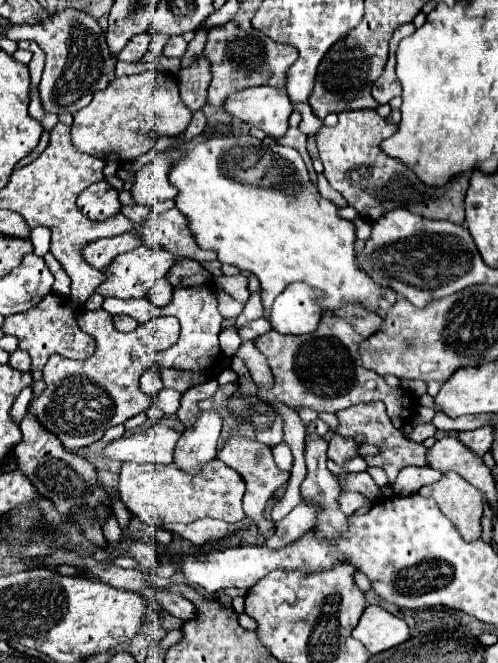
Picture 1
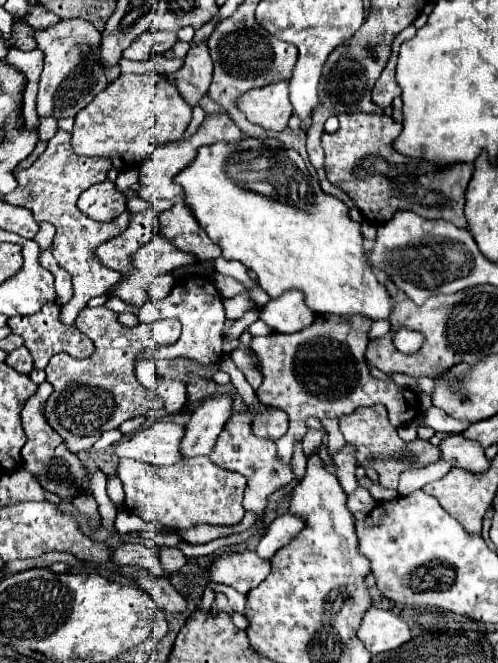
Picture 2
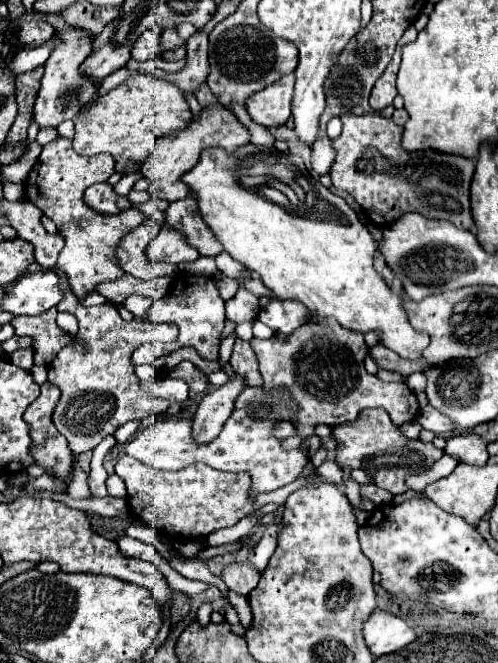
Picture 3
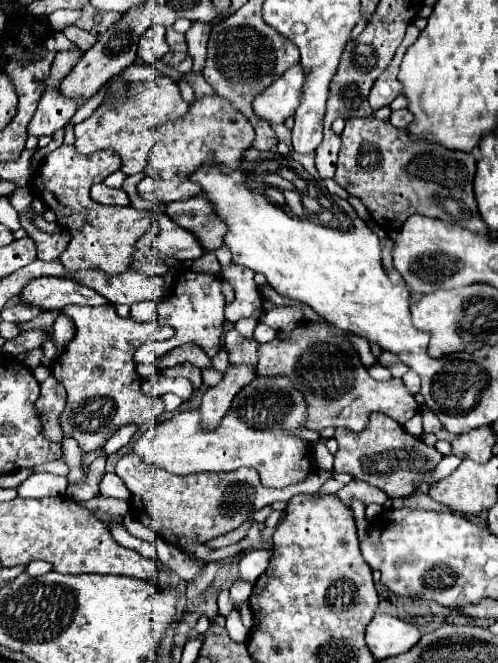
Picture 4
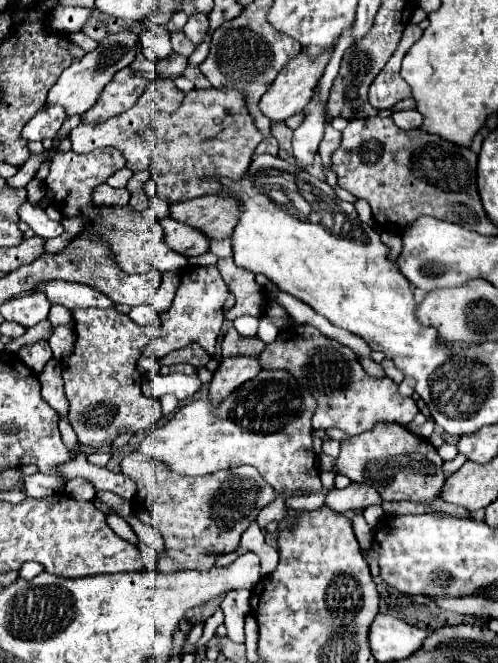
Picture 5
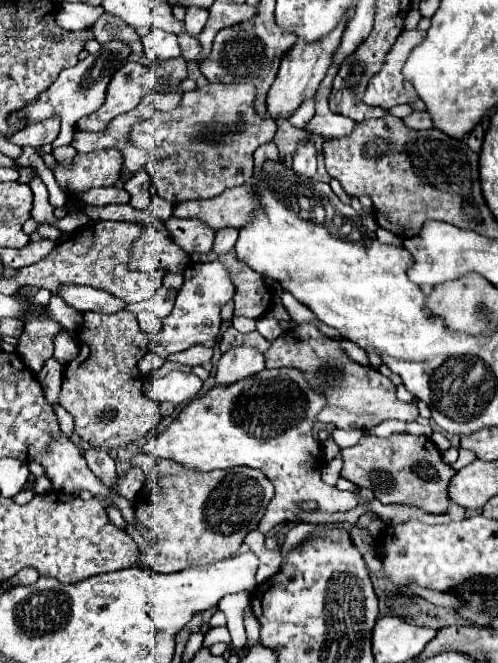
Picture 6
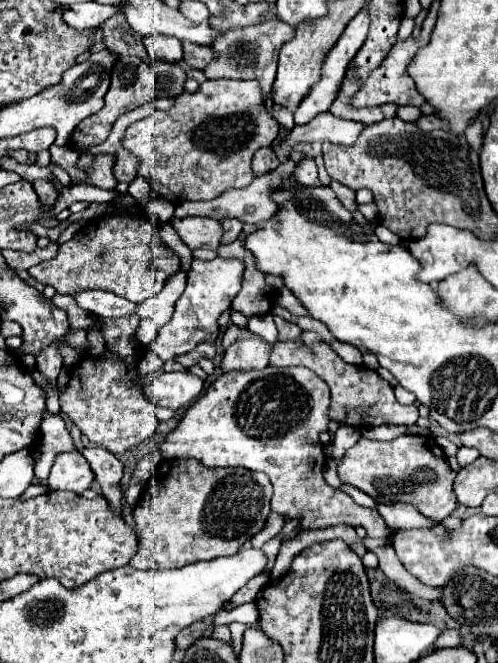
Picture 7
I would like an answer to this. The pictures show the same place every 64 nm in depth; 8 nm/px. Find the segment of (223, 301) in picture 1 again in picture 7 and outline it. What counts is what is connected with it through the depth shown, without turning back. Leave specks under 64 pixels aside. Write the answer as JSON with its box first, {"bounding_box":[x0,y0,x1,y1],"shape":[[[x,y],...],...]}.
{"bounding_box":[216,226,276,318],"shape":[[[244,226],[244,232],[240,234],[240,238],[236,242],[232,242],[228,246],[220,246],[216,250],[218,256],[224,256],[224,258],[236,256],[238,260],[244,260],[244,284],[242,284],[240,292],[236,294],[236,298],[232,300],[232,310],[236,308],[236,312],[240,312],[248,318],[268,314],[276,300],[276,290],[272,286],[268,286],[264,280],[266,274],[254,266],[254,256],[250,252],[246,252],[242,246],[244,236],[250,234],[252,230],[256,230],[256,226]]]}

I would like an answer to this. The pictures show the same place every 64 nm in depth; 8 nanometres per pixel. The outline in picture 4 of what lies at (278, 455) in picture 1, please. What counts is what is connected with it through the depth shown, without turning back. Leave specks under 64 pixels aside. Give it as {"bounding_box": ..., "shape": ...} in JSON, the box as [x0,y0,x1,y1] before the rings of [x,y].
{"bounding_box":[258,322,418,430],"shape":[[[304,322],[290,334],[276,334],[272,342],[260,344],[258,348],[260,376],[288,376],[296,390],[308,400],[308,416],[304,426],[308,430],[320,430],[326,426],[334,428],[366,428],[368,414],[380,410],[398,424],[404,424],[418,412],[418,402],[406,390],[402,380],[376,382],[362,366],[360,356],[352,342],[334,332],[332,324]]]}

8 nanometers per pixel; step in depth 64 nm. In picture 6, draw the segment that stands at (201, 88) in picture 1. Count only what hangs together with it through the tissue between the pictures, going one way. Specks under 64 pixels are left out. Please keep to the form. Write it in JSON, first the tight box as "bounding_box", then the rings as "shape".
{"bounding_box":[184,8,208,38],"shape":[[[188,8],[184,26],[188,28],[188,34],[196,38],[204,30],[206,20],[208,20],[208,10],[206,8]]]}

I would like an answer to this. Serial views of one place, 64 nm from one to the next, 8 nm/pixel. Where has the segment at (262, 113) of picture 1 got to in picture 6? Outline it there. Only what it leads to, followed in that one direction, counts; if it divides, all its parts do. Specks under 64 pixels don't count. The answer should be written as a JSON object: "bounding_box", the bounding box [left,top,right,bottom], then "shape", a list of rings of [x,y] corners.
{"bounding_box":[266,18,348,120],"shape":[[[348,18],[338,24],[336,32],[330,32],[328,36],[324,36],[322,40],[318,40],[318,42],[314,42],[314,44],[308,44],[308,42],[304,42],[304,40],[298,40],[298,42],[296,42],[296,48],[292,48],[292,50],[282,58],[278,76],[276,76],[272,88],[268,90],[268,96],[266,96],[266,108],[268,108],[268,116],[270,116],[270,118],[274,118],[274,120],[278,120],[278,118],[288,118],[304,100],[308,100],[308,98],[312,98],[312,96],[316,94],[316,90],[318,90],[322,78],[326,76],[328,66],[332,64],[332,56],[334,56],[338,44],[340,44],[340,38],[342,38],[342,32],[344,32],[344,28],[346,28],[346,22],[348,22]]]}

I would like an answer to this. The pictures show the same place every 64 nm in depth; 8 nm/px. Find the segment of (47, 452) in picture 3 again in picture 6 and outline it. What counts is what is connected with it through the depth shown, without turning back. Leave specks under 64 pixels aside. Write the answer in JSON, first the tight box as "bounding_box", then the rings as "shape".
{"bounding_box":[38,358,64,404],"shape":[[[50,358],[38,372],[38,382],[42,384],[44,396],[50,404],[58,404],[58,394],[62,388],[62,370],[64,366],[56,358]]]}

